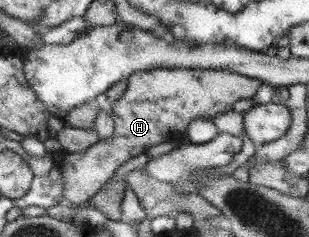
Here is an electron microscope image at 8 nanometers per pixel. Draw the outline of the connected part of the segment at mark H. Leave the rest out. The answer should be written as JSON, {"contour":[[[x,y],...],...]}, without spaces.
{"contour":[[[182,68],[152,69],[151,71],[136,71],[125,80],[125,89],[121,97],[111,102],[112,120],[114,130],[112,139],[97,142],[88,150],[74,154],[64,154],[59,170],[63,177],[63,199],[70,202],[73,206],[82,206],[86,203],[102,186],[106,184],[122,165],[122,163],[144,153],[145,150],[160,143],[172,142],[182,138],[185,131],[194,119],[213,119],[216,115],[231,111],[234,102],[250,100],[256,94],[258,87],[262,84],[259,80],[250,79],[242,75],[231,73],[227,70],[198,70]]]}

